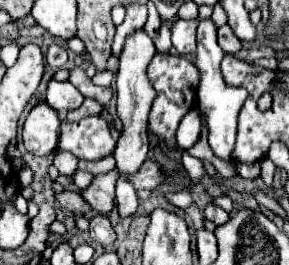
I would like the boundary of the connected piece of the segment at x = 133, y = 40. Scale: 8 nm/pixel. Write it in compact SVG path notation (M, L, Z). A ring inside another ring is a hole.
M141 29L127 37L123 51L119 55L119 71L117 71L117 79L115 79L115 89L117 89L117 117L121 119L123 129L121 129L117 147L113 151L113 157L117 163L115 167L119 171L119 179L115 185L115 201L117 201L117 213L121 219L131 217L139 205L139 199L137 199L133 183L129 181L129 175L137 173L137 169L141 169L141 165L147 159L147 151L149 151L147 115L149 115L149 109L153 103L155 89L151 89L151 83L147 79L147 65L153 59L153 55L155 55L155 45L147 37L147 33Z

